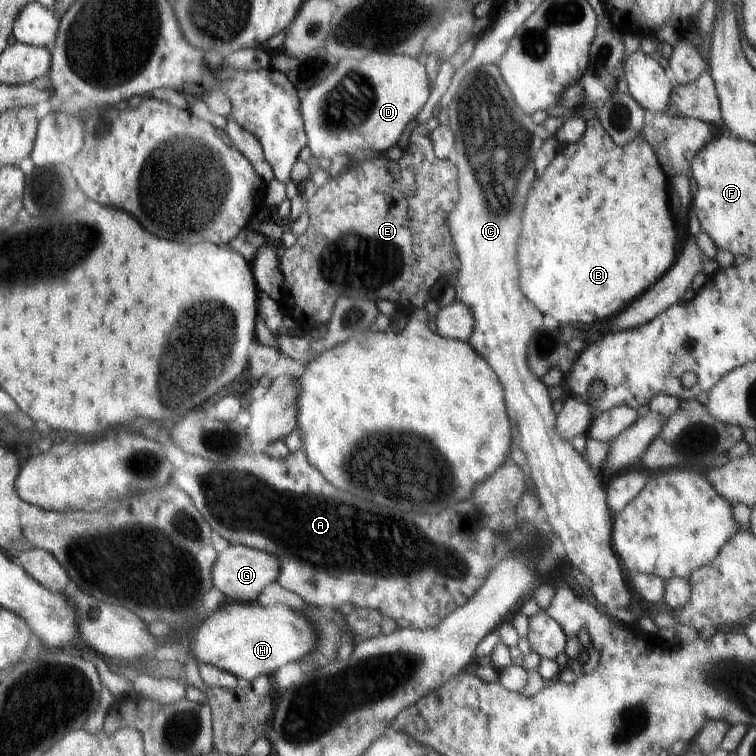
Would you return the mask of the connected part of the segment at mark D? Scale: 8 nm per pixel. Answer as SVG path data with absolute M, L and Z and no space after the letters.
M370 52L362 60L346 58L342 60L330 76L322 82L308 89L303 98L300 98L300 114L304 132L306 133L307 146L312 157L328 158L345 155L351 158L356 150L369 150L386 153L386 150L398 144L404 128L409 122L416 119L422 107L426 104L431 93L430 80L421 60L410 58L406 55L382 54L382 52Z

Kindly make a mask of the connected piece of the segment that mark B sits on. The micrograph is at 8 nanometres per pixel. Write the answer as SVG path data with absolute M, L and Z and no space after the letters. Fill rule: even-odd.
M595 115L594 118L586 120L586 134L582 140L574 144L563 145L564 150L560 150L554 160L548 164L544 170L542 178L534 178L534 190L530 190L528 202L522 210L522 230L518 236L518 268L520 268L520 290L534 306L544 315L550 314L560 324L568 325L578 322L578 324L593 325L598 318L610 320L619 312L622 312L636 298L642 296L661 276L664 276L674 264L678 257L679 232L676 232L675 217L671 211L671 202L669 196L668 179L654 154L650 144L638 135L632 142L626 146L616 146L614 141L606 134L602 128L600 120Z

